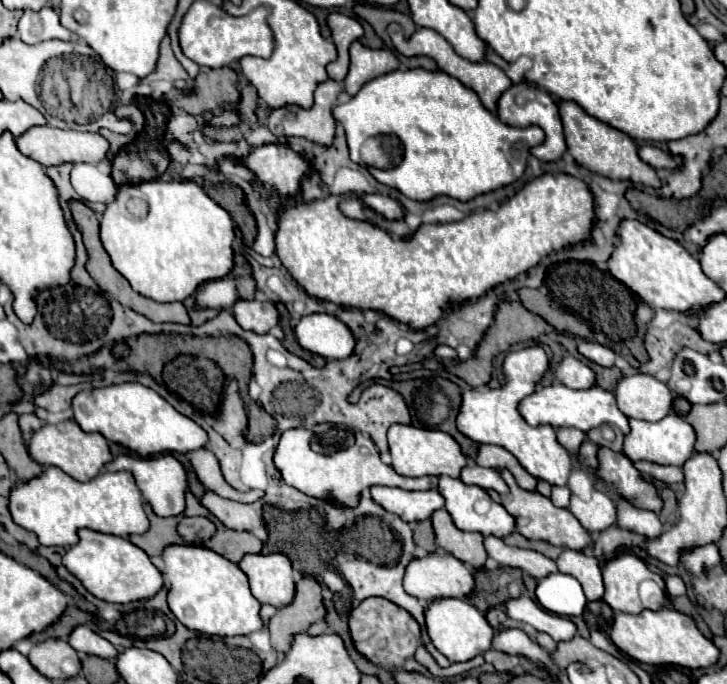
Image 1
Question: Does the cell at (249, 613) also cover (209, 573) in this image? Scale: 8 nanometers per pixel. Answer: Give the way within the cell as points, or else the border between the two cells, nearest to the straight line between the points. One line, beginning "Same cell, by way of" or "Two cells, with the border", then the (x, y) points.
Same cell, by way of (221, 581)

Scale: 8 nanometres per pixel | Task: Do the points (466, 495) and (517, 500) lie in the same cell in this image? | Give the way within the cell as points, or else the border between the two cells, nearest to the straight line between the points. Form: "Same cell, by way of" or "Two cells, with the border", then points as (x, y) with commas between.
Two cells, with the border (489, 492), (492, 499), (501, 504), (501, 506), (504, 506), (505, 510), (515, 518), (516, 531)

